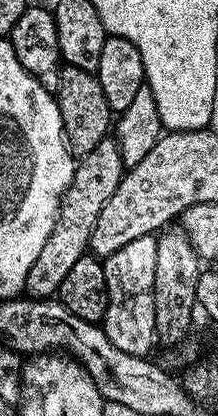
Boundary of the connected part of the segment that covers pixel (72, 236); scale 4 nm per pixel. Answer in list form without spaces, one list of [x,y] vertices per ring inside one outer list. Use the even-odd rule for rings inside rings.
[[[107,137],[95,145],[90,155],[76,164],[71,185],[61,199],[61,208],[55,221],[55,229],[51,229],[51,237],[47,237],[47,245],[39,253],[35,265],[31,265],[31,273],[27,273],[24,294],[31,299],[52,299],[63,285],[63,277],[89,251],[91,233],[95,229],[95,221],[99,221],[99,213],[103,213],[103,205],[119,189],[119,181],[124,177],[127,168],[120,155],[116,138]]]

